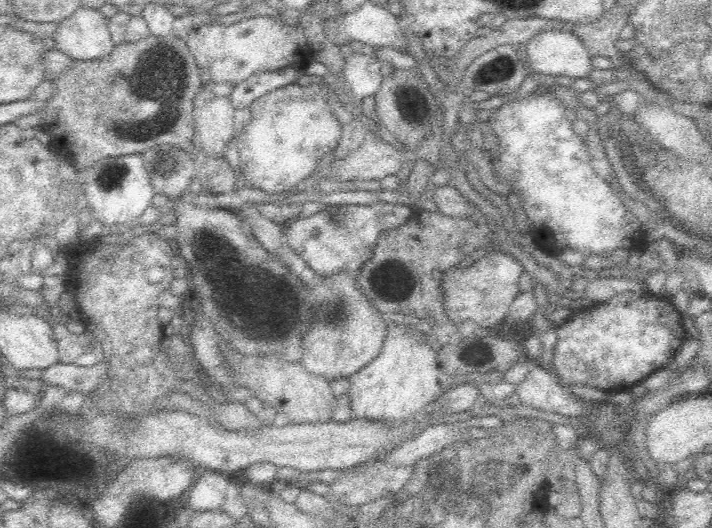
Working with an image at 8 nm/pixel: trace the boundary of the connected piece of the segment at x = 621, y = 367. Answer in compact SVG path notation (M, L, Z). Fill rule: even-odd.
M619 292L608 302L573 311L566 323L556 327L556 345L551 351L552 360L548 367L552 369L560 384L569 389L583 385L607 392L626 391L639 384L648 374L673 362L674 355L685 340L684 326L681 314L668 296L654 296L649 292Z

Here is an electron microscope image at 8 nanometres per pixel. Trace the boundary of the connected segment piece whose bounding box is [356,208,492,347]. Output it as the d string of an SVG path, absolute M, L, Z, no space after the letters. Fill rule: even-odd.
M423 208L414 211L408 222L381 232L378 244L374 248L372 256L360 268L357 285L361 293L372 301L372 304L382 313L399 312L402 317L412 321L427 321L431 326L430 332L426 335L432 338L433 342L439 346L448 344L458 344L460 336L457 324L449 320L444 310L444 289L442 289L442 276L457 267L465 256L478 250L480 246L490 242L490 225L484 219L484 215L478 209L474 209L467 217L450 217L440 211L430 212Z

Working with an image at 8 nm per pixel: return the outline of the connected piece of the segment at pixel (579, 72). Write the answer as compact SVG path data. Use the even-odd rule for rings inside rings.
M542 30L525 46L528 54L526 67L529 72L555 76L585 78L592 71L591 59L584 44L572 30Z

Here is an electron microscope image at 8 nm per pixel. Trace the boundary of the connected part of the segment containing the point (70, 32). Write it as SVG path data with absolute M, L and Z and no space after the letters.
M82 6L56 25L53 39L56 48L74 60L106 58L113 52L107 19L98 9Z

